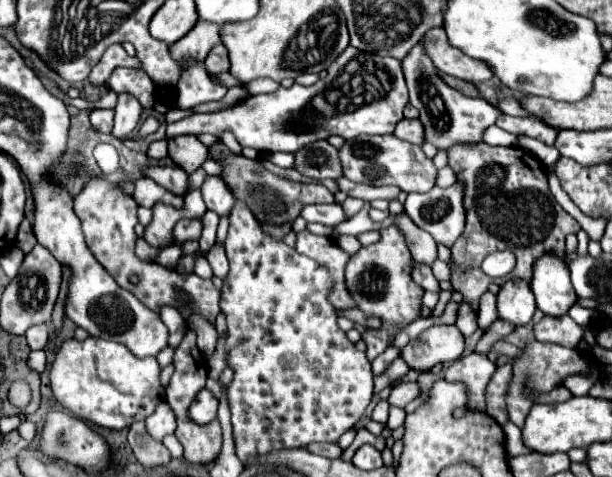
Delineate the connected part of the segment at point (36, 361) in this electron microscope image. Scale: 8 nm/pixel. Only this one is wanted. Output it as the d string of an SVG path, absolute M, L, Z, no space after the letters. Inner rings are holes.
M34 350L30 352L30 358L28 358L28 366L36 372L42 372L46 368L46 356L44 356L44 350Z

